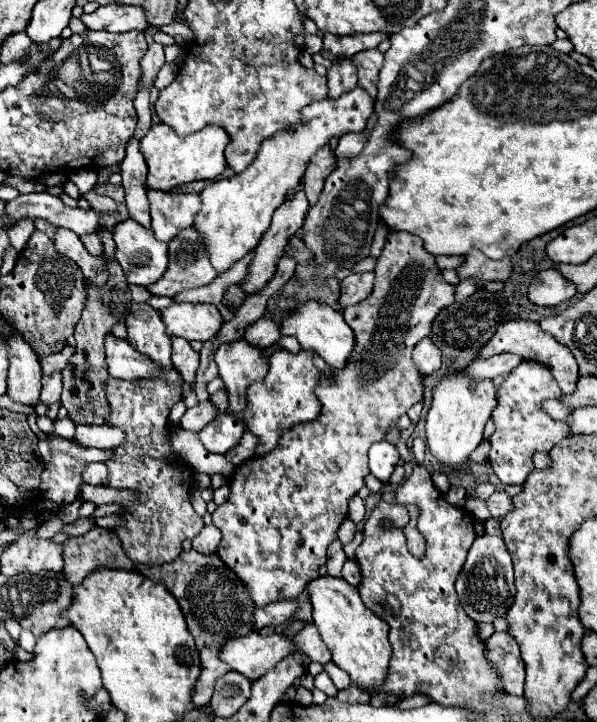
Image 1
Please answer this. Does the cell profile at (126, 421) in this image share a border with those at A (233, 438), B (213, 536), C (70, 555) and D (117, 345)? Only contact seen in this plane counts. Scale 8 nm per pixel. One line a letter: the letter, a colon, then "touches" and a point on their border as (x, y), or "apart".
A: apart
B: touches (198, 532)
C: touches (123, 547)
D: touches (149, 377)

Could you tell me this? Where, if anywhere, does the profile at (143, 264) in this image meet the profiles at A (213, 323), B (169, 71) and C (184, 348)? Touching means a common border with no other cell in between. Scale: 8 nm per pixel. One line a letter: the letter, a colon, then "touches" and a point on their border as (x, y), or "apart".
A: apart
B: apart
C: apart

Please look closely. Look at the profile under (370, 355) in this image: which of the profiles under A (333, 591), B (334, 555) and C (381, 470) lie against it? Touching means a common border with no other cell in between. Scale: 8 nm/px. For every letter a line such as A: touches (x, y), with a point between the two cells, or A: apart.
A: touches (312, 580)
B: touches (326, 549)
C: touches (367, 454)

